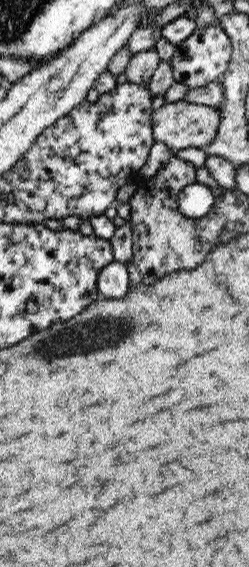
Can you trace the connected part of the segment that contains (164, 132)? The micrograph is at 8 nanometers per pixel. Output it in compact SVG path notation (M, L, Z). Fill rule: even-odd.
M185 99L174 103L165 103L152 114L153 139L165 143L174 153L188 147L205 150L217 136L221 122L218 107L190 103Z

